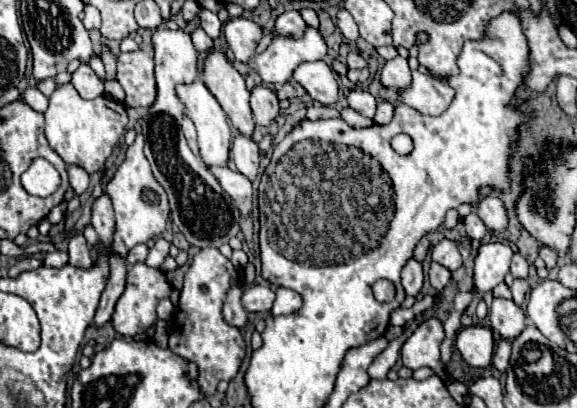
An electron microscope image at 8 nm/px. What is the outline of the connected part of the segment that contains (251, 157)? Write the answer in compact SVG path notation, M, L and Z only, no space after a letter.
M238 134L232 142L232 158L236 162L236 168L240 174L244 174L250 182L254 182L260 166L258 158L258 144L252 138L246 138Z

